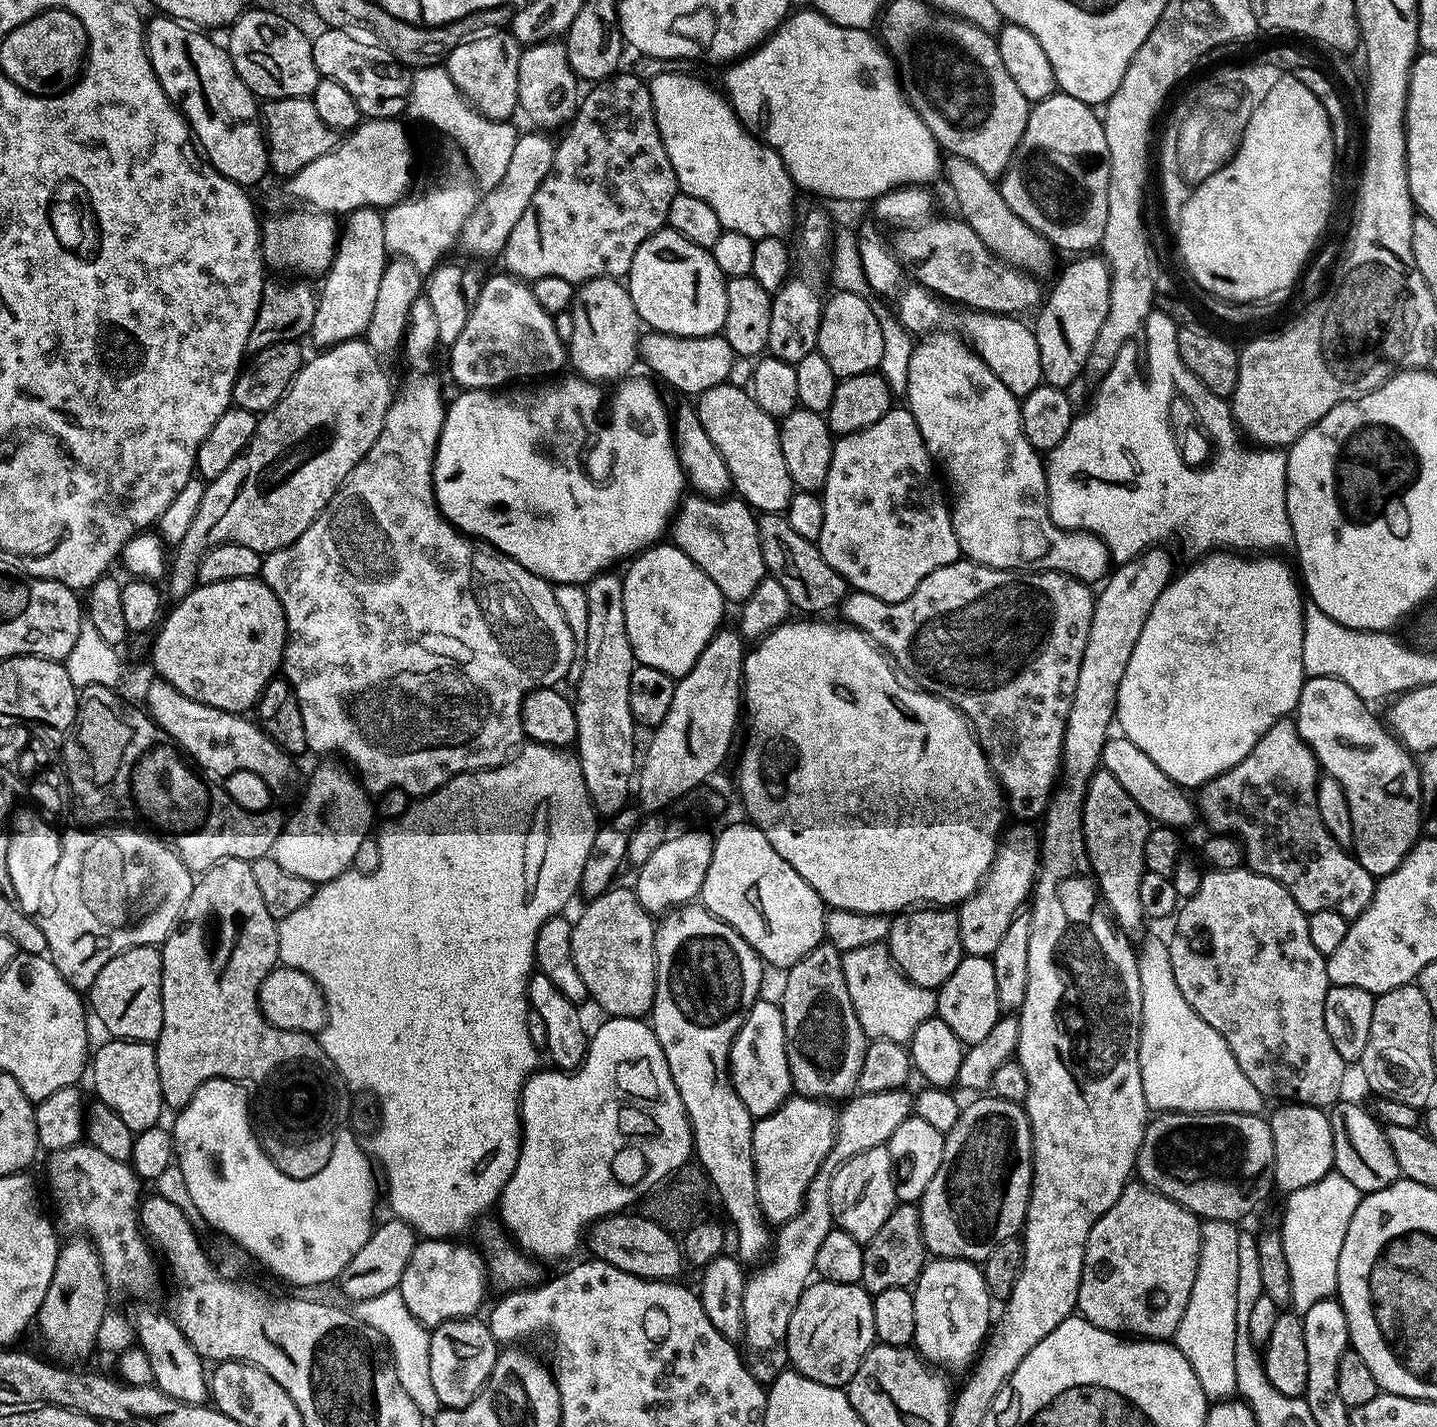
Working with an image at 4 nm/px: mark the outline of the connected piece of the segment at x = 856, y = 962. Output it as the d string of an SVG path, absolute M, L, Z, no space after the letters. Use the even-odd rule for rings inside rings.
M883 943L850 949L843 953L842 970L852 990L852 1005L864 1028L865 1036L907 1045L924 1020L936 1016L936 992L919 988L905 976L899 975L892 956ZM864 964L864 968L862 965Z

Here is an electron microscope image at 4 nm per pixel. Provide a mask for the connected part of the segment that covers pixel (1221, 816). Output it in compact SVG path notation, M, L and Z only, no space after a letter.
M1285 718L1274 722L1274 726L1258 738L1258 746L1254 746L1238 766L1203 784L1198 792L1198 812L1213 833L1235 836L1243 847L1247 867L1281 884L1304 913L1334 910L1351 922L1358 919L1376 897L1376 880L1356 861L1355 855L1326 830L1316 801L1316 783L1321 775L1322 769L1312 748L1300 737L1296 724Z

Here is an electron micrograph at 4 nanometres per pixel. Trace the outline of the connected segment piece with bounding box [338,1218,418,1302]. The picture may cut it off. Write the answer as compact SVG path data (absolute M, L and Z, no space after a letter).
M389 1219L389 1224L384 1224L375 1229L368 1241L354 1254L354 1258L346 1265L338 1277L338 1285L355 1302L372 1300L376 1296L387 1296L393 1290L399 1289L403 1271L406 1270L410 1256L414 1253L418 1243L418 1234L408 1224L399 1220Z

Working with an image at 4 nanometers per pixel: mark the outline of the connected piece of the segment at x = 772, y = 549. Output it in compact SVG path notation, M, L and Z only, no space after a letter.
M765 512L756 521L762 558L767 575L776 580L786 590L789 605L793 609L801 608L801 613L828 612L839 605L850 591L848 581L844 580L822 558L819 547L813 541L800 536L792 528L783 515L775 512Z

